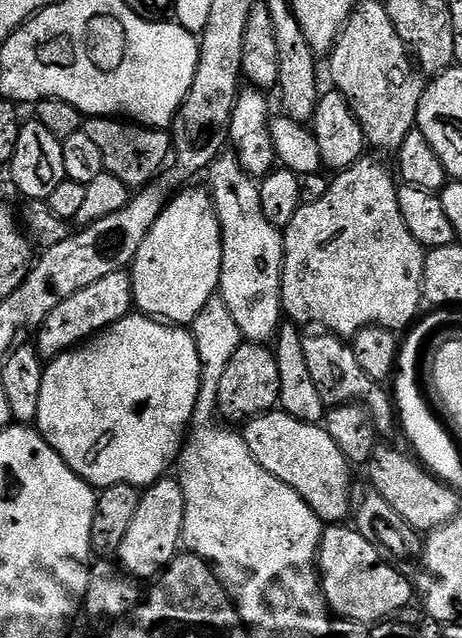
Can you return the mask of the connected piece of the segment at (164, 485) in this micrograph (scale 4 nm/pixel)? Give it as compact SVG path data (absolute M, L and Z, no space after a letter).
M168 480L155 481L140 493L134 519L131 520L121 545L114 552L117 558L120 557L119 568L133 579L155 578L181 552L184 536L184 489L179 480Z

